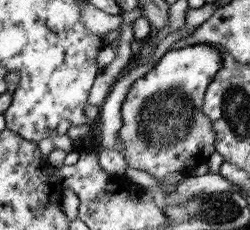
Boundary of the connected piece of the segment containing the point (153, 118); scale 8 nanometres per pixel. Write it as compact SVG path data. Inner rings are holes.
M195 44L165 52L151 70L132 83L122 103L123 126L117 138L125 144L121 153L133 169L147 171L158 181L175 171L189 176L195 167L208 163L210 155L216 151L216 131L212 119L204 114L203 96L208 93L209 83L213 82L221 67L223 56L217 48Z

